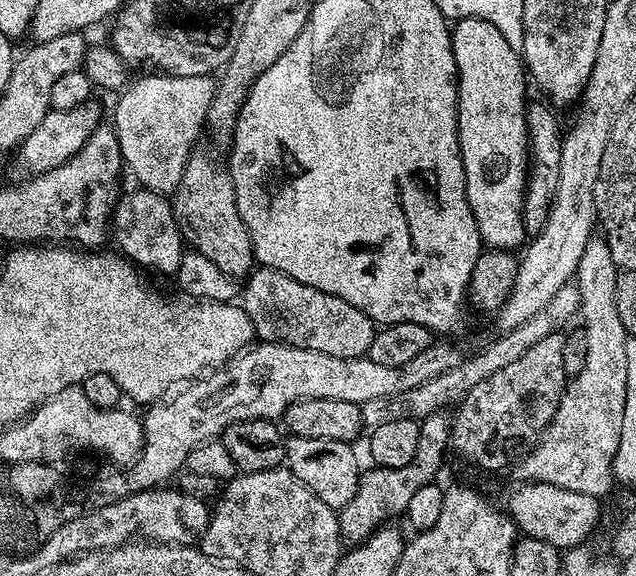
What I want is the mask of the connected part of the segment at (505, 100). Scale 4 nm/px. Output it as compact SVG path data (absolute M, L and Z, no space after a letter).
M459 18L452 23L453 55L457 65L457 135L465 169L465 191L482 243L494 250L516 251L527 242L525 233L525 192L531 169L529 125L525 119L527 71L522 55L487 20Z

